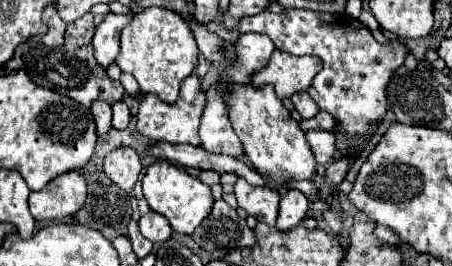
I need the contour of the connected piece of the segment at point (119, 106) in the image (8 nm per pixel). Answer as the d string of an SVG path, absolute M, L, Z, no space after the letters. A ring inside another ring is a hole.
M117 101L113 105L113 127L115 129L125 129L129 125L129 119L131 119L129 107L123 101Z

